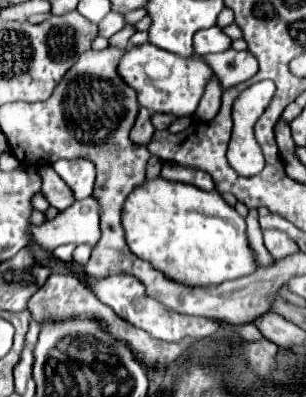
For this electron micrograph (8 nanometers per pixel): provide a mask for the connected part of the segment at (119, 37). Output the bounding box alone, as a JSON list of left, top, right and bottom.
[110,25,136,49]

